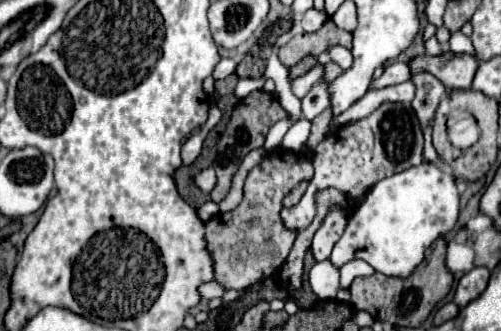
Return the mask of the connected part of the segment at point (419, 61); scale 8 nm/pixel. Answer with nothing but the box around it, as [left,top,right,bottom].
[409,50,479,90]

